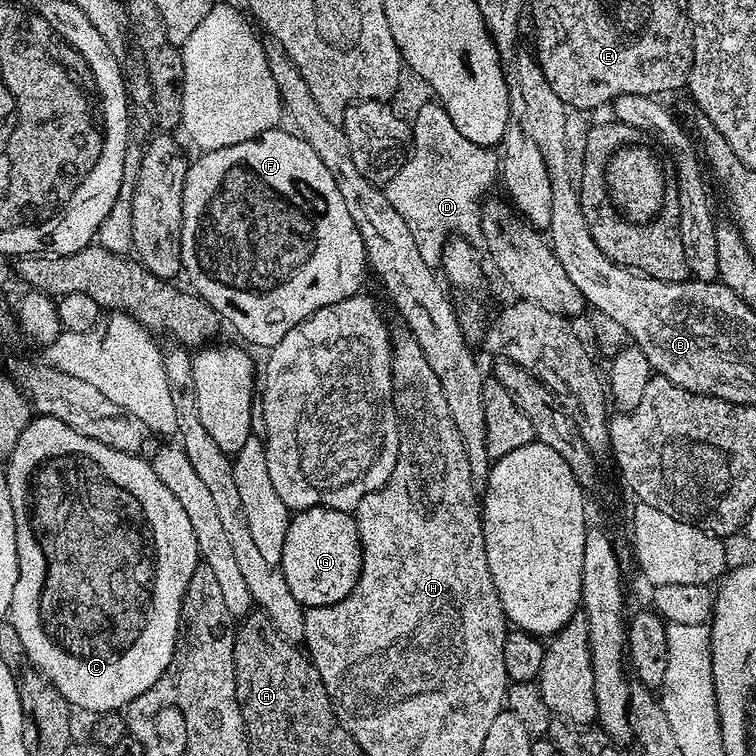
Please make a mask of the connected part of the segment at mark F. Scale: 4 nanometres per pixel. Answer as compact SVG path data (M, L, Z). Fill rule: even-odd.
M277 126L266 130L261 136L256 137L254 140L247 140L246 142L238 142L234 146L226 146L222 150L214 150L213 152L201 151L200 157L197 160L193 159L188 166L188 173L186 174L186 182L182 186L182 238L180 245L182 246L182 272L190 283L191 291L195 292L201 300L206 301L209 306L218 315L225 325L228 324L241 336L244 340L249 340L252 344L257 344L258 347L264 348L263 350L271 350L278 342L282 342L282 338L286 338L286 334L290 330L294 330L294 326L298 326L310 314L314 314L322 306L330 306L334 302L342 302L346 298L357 295L361 291L360 288L364 284L364 272L366 276L366 269L368 268L368 255L364 249L362 242L362 234L358 234L358 226L354 226L354 218L350 218L350 210L346 210L346 202L342 202L342 193L338 191L338 182L334 182L334 174L330 174L330 170L326 170L326 166L322 162L322 158L318 158L318 154L314 154L314 149L307 144L301 136L297 136L295 131L287 130L283 132L283 127Z

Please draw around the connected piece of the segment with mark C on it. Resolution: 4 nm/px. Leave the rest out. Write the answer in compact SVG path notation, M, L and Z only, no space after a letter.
M37 415L29 419L6 463L18 542L18 582L14 582L10 623L14 630L18 630L18 638L22 638L28 661L59 690L73 709L81 708L91 714L127 709L131 700L158 682L166 666L170 666L170 658L176 649L180 634L180 607L186 586L190 582L190 574L194 574L197 564L201 563L198 542L194 538L194 530L190 530L186 510L182 510L182 502L178 502L178 498L162 486L162 478L154 474L151 463L143 455L119 452L102 442L94 442L94 438L78 434L78 430L70 430L66 422L58 422L58 418Z

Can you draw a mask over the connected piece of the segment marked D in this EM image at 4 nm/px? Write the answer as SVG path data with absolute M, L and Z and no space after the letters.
M454 130L449 131L449 136L445 138L444 148L441 152L432 150L420 150L410 158L405 159L402 170L394 174L394 178L386 185L388 200L402 214L402 218L410 226L414 234L414 242L418 242L418 251L422 258L433 266L439 265L444 259L444 245L448 243L453 234L468 238L480 231L480 204L482 195L488 188L488 180L497 179L498 160L491 155L491 151L476 147L470 144L462 134Z

